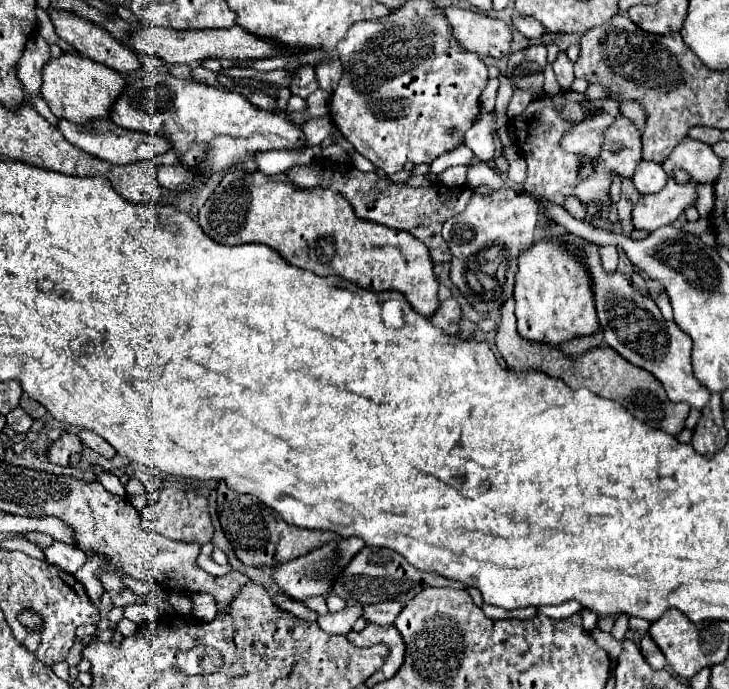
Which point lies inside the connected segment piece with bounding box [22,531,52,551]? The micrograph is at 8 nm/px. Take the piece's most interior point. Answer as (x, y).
(41, 541)

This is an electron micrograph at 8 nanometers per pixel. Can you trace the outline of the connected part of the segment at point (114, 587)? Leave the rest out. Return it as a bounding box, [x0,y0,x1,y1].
[98,571,126,591]

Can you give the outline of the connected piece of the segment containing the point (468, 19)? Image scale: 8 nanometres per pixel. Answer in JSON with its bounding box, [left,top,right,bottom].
[442,7,512,57]

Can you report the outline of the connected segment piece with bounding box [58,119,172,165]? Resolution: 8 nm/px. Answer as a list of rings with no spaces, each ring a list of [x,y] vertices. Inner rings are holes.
[[[58,119],[58,129],[60,129],[60,133],[64,133],[64,137],[72,145],[84,149],[86,153],[90,153],[98,159],[104,159],[104,161],[116,163],[116,165],[126,165],[126,163],[132,163],[132,161],[148,161],[154,155],[164,155],[166,151],[172,149],[172,145],[168,143],[166,137],[128,131],[128,129],[122,129],[122,127],[118,127],[118,125],[114,125],[112,121],[106,121],[106,119],[94,119],[86,125],[76,125],[76,123],[70,123],[68,119]]]

